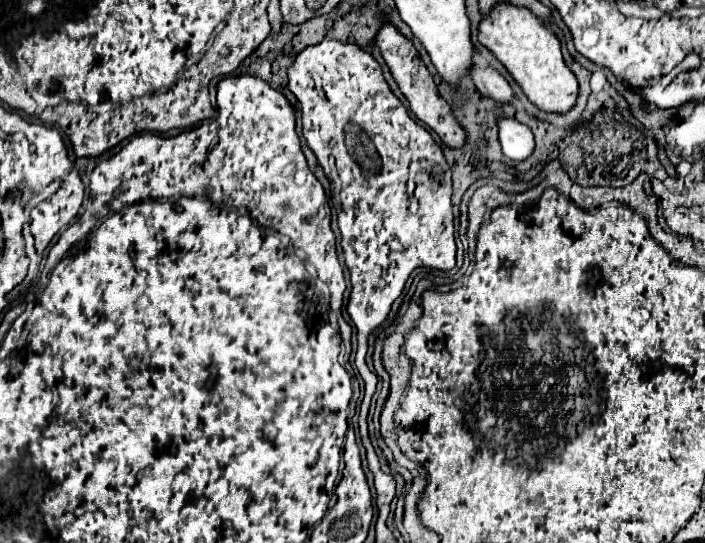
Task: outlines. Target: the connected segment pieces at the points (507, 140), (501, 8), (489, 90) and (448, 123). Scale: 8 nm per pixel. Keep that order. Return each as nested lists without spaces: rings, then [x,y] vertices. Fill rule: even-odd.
[[[498,118],[496,122],[504,154],[516,162],[526,160],[534,150],[532,130],[514,118]]]
[[[514,4],[494,6],[480,20],[478,42],[504,64],[528,100],[540,110],[564,114],[574,106],[578,96],[578,80],[564,64],[560,40],[530,10]]]
[[[472,66],[470,68],[470,78],[474,80],[474,84],[482,92],[482,96],[488,96],[488,98],[492,98],[496,102],[510,102],[512,100],[510,84],[492,66],[486,66],[486,68]]]
[[[386,24],[378,36],[376,36],[376,44],[382,52],[382,58],[386,60],[386,64],[390,66],[390,72],[392,76],[396,78],[402,94],[408,98],[408,104],[410,104],[410,110],[412,114],[422,120],[424,124],[428,124],[438,136],[440,140],[448,146],[448,148],[462,148],[466,144],[466,130],[458,124],[458,120],[454,122],[454,114],[452,114],[452,108],[446,104],[446,100],[442,100],[442,96],[438,94],[438,88],[434,84],[434,78],[430,76],[426,64],[418,58],[418,56],[410,56],[414,54],[414,46],[412,42],[408,42],[392,24]]]

